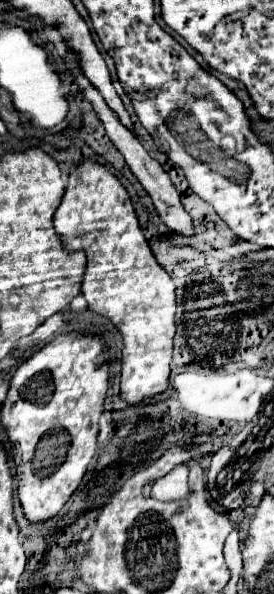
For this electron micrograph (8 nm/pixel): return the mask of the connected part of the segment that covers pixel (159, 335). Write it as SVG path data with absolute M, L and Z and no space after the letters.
M82 160L68 176L64 198L54 214L54 228L62 236L68 250L84 250L88 256L86 272L82 278L82 294L88 300L90 310L110 318L122 332L122 378L120 394L128 404L136 404L148 396L160 394L168 388L170 364L172 364L172 338L176 332L176 292L168 272L156 262L148 240L142 234L132 200L120 180L108 172L104 164Z

